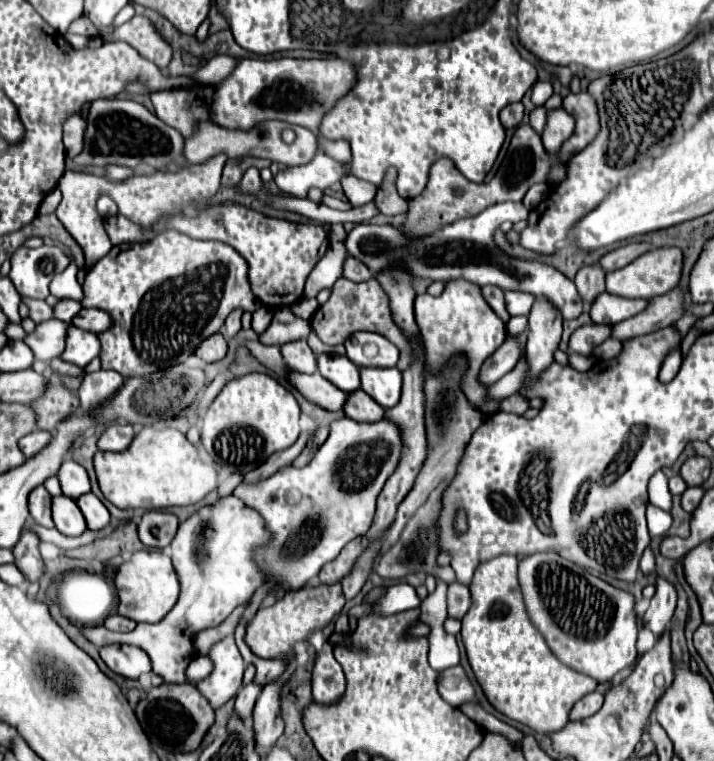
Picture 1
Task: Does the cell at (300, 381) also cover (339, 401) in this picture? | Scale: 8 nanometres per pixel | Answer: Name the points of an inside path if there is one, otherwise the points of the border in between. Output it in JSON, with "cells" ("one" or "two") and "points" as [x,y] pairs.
{"cells":"one","points":[[320,395]]}

